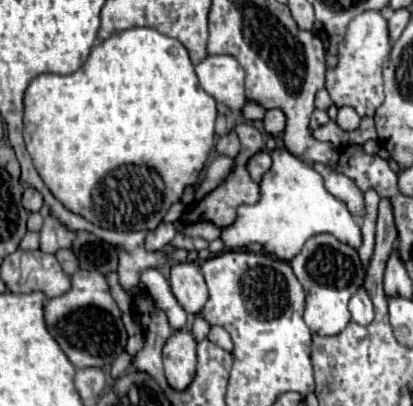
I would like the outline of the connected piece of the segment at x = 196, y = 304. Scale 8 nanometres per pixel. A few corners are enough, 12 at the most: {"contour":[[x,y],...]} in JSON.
{"contour":[[195,264],[173,266],[169,284],[185,312],[199,314],[207,294]]}

